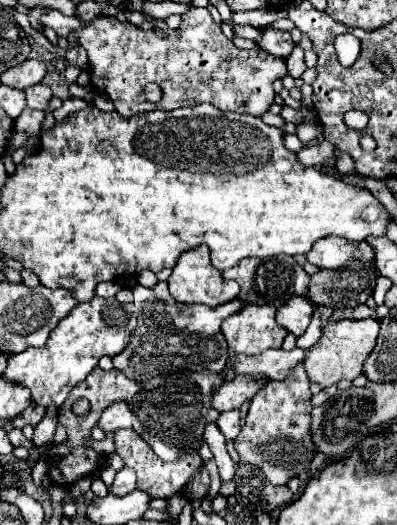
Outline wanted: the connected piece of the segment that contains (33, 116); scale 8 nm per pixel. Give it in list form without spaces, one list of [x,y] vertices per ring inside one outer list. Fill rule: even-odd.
[[[26,107],[22,111],[22,115],[16,119],[16,131],[26,131],[28,135],[38,135],[42,119],[44,119],[44,111],[36,111],[36,109]]]

